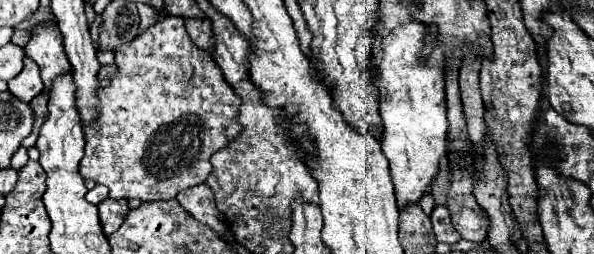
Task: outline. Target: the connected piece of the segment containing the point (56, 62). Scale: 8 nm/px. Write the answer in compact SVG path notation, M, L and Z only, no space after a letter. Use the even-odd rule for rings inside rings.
M55 25L33 27L31 31L33 37L23 51L41 67L41 81L45 85L45 93L49 93L53 79L71 71L71 63L63 49L63 35Z

